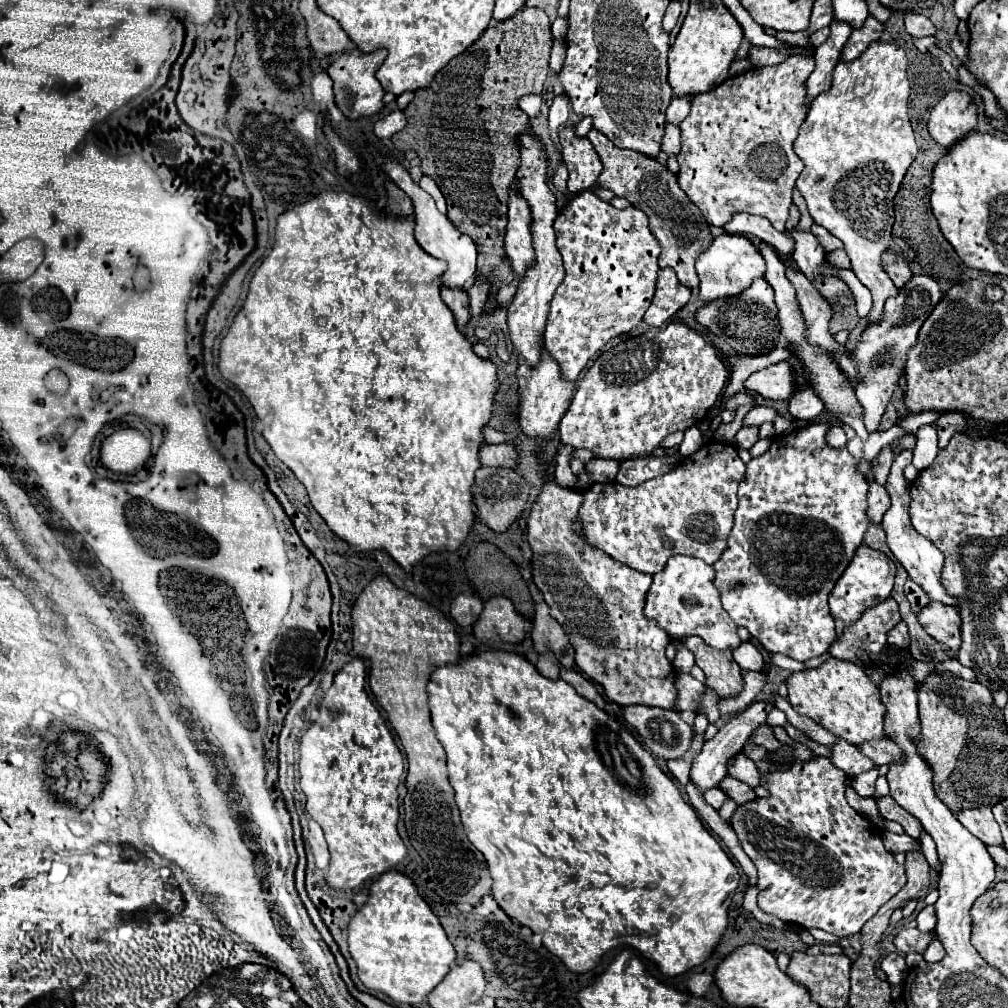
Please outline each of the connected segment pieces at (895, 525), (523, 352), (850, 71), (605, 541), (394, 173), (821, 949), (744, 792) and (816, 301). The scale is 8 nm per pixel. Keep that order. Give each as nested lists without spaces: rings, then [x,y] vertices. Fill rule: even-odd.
[[[909,450],[897,454],[895,460],[893,460],[893,466],[891,466],[887,484],[885,484],[885,488],[887,488],[889,496],[891,496],[891,508],[887,510],[887,514],[883,516],[883,522],[881,522],[881,526],[883,526],[885,534],[887,534],[887,546],[891,548],[893,556],[903,564],[903,568],[909,574],[909,578],[913,582],[917,582],[929,594],[931,600],[957,606],[957,600],[953,596],[949,596],[945,592],[945,588],[941,586],[941,582],[939,582],[939,574],[941,574],[941,568],[943,568],[943,554],[927,538],[923,538],[919,532],[915,532],[915,528],[911,526],[911,520],[909,520],[907,506],[911,504],[911,494],[909,494],[911,484],[905,480],[903,470],[911,464],[911,458],[913,458],[913,452],[909,452]]]
[[[535,132],[521,134],[519,144],[521,144],[521,166],[519,166],[515,182],[519,184],[523,198],[527,198],[527,202],[533,210],[531,232],[533,232],[533,248],[535,248],[537,260],[535,260],[535,268],[527,270],[525,278],[519,282],[517,294],[507,308],[507,326],[509,326],[511,344],[513,344],[511,354],[517,358],[523,358],[531,368],[535,368],[535,364],[541,362],[541,354],[543,354],[543,330],[545,330],[547,316],[549,316],[549,304],[551,304],[551,298],[553,298],[559,282],[563,282],[565,270],[563,270],[561,254],[555,246],[553,220],[557,216],[557,208],[555,208],[555,196],[545,182],[545,178],[547,178],[545,148],[539,142]]]
[[[871,42],[869,48],[855,62],[839,62],[833,72],[833,86],[819,94],[811,102],[811,110],[799,136],[793,144],[797,156],[805,168],[797,178],[797,190],[807,200],[809,214],[817,224],[837,236],[851,258],[851,268],[857,278],[871,290],[873,308],[869,322],[875,322],[883,314],[883,304],[889,296],[899,292],[891,282],[889,274],[881,266],[881,256],[891,248],[893,228],[893,198],[899,184],[917,156],[915,134],[909,120],[909,80],[907,80],[907,58],[901,46],[889,42]]]
[[[707,442],[691,456],[685,456],[663,476],[651,478],[639,486],[625,488],[619,482],[593,482],[583,490],[583,504],[577,522],[581,524],[581,538],[587,544],[603,550],[613,560],[619,560],[639,572],[661,572],[671,556],[685,554],[715,564],[727,546],[727,534],[733,526],[733,512],[737,508],[737,486],[745,478],[745,464],[737,456],[737,448],[723,442]]]
[[[375,156],[375,162],[383,166],[383,170],[387,172],[387,176],[401,188],[405,190],[405,194],[413,200],[413,206],[415,206],[415,238],[419,242],[419,246],[435,256],[435,258],[441,258],[447,262],[447,270],[443,272],[441,276],[441,284],[447,286],[447,288],[465,288],[473,278],[475,278],[475,258],[477,258],[477,248],[475,248],[475,242],[467,236],[467,234],[461,234],[445,214],[441,214],[435,206],[435,200],[425,192],[421,190],[409,176],[409,172],[393,162],[393,160],[387,160],[387,158],[381,158],[381,156]]]
[[[815,944],[815,946],[809,946],[807,952],[809,954],[839,954],[841,946],[837,946],[837,944]]]
[[[725,776],[723,782],[719,782],[719,786],[721,786],[721,788],[727,792],[727,796],[733,798],[737,804],[743,804],[743,802],[749,802],[749,800],[757,798],[755,792],[753,792],[753,788],[749,788],[747,784],[743,784],[743,782],[739,782],[739,780],[731,778],[731,776]]]
[[[787,268],[787,280],[797,290],[797,300],[801,304],[805,324],[809,326],[807,338],[813,344],[819,344],[829,354],[843,352],[845,348],[839,346],[829,332],[829,320],[835,316],[835,308],[829,306],[829,302],[819,294],[819,290],[805,278],[799,268]]]

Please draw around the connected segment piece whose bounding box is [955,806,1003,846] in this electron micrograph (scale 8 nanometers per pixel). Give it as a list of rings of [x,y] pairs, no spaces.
[[[989,806],[967,808],[963,812],[957,812],[955,818],[963,824],[973,836],[977,836],[983,844],[1001,844],[1001,832],[999,824],[995,822],[993,812]]]

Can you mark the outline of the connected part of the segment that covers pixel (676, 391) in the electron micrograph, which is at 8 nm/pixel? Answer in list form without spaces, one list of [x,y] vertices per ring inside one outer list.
[[[669,322],[665,328],[639,334],[599,354],[587,374],[579,380],[571,406],[559,424],[559,442],[573,448],[587,448],[597,458],[627,460],[651,456],[661,446],[665,436],[677,430],[687,430],[705,418],[709,408],[723,394],[729,376],[729,362],[723,360],[717,346],[707,342],[689,326]]]

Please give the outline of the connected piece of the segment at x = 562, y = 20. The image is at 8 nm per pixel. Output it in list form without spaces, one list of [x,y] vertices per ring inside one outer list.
[[[557,16],[557,18],[555,18],[555,22],[553,22],[553,26],[551,26],[555,40],[561,40],[561,42],[563,42],[563,38],[565,38],[565,34],[567,34],[567,22],[569,22],[569,16]]]

